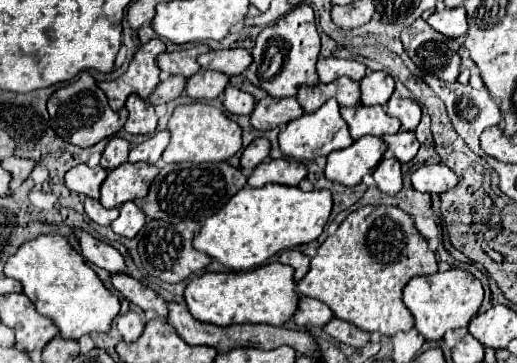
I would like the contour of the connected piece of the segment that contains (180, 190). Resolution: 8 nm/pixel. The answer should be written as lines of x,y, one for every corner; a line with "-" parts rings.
228,161
222,163
172,163
164,165
160,173
156,175
154,183
150,185
150,191
144,199
136,199
134,203
150,217
150,219
162,219
172,225
192,219
192,221
204,221
216,211
220,211
228,199
238,193
246,185
246,175
232,167

